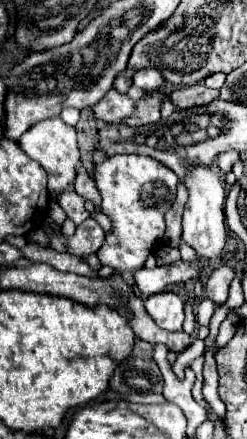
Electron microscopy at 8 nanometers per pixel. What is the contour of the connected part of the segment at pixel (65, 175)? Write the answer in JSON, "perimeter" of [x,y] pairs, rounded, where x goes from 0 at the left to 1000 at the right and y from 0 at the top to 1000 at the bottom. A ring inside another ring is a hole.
{"perimeter":[[[239,264],[215,273],[174,273],[166,282],[142,282],[134,292],[117,292],[77,314],[77,333],[109,355],[126,355],[142,369],[158,369],[182,383],[182,392],[198,401],[198,446],[206,446],[206,456],[231,460],[247,451],[247,442],[296,419],[296,410],[312,401],[312,378],[328,369],[304,292],[263,282]]]}

